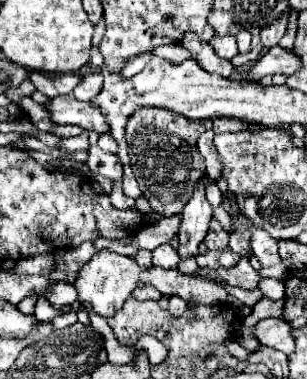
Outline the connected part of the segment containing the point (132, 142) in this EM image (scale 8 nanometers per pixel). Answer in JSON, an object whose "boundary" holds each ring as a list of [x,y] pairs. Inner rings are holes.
{"boundary":[[[137,110],[127,122],[127,144],[131,166],[143,196],[165,214],[179,214],[193,194],[193,184],[205,176],[205,160],[197,152],[197,138],[205,132],[201,122],[191,122],[167,110]],[[175,134],[177,138],[171,138]]]}

